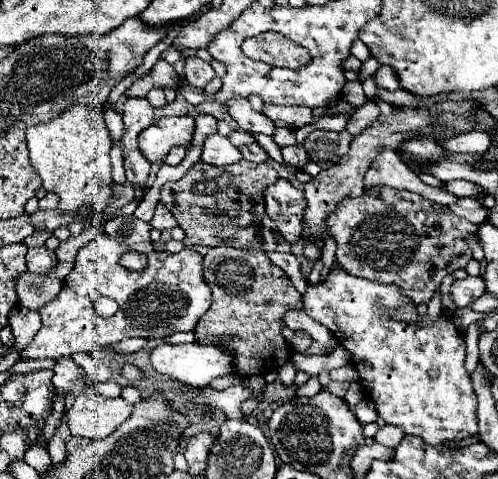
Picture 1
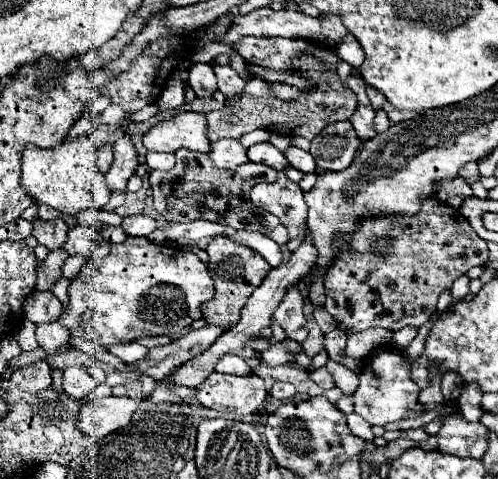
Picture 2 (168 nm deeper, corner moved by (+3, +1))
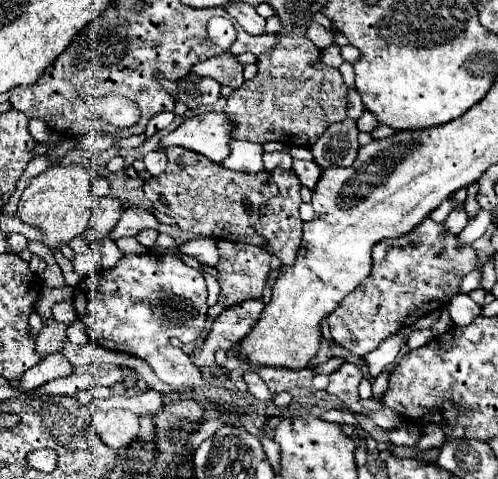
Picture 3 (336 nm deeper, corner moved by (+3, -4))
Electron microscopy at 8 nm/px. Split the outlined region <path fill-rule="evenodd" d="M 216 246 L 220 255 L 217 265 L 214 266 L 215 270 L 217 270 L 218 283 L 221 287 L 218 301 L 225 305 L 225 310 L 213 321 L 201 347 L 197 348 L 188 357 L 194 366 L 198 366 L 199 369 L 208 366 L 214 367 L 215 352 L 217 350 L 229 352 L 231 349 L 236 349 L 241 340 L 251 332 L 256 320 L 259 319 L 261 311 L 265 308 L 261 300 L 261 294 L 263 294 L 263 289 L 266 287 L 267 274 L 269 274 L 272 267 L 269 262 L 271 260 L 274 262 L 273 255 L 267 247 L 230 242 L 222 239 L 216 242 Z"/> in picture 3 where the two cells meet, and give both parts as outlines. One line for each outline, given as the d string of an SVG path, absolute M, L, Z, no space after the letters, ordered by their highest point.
M222 239L216 242L216 246L220 255L217 265L214 266L215 270L217 270L218 283L221 287L218 301L222 302L225 308L230 308L247 300L261 299L261 294L263 294L263 289L268 281L267 274L269 274L272 267L269 262L271 260L274 262L269 248Z
M261 299L247 300L230 308L224 308L212 323L205 341L190 358L199 369L215 365L215 352L236 349L241 340L251 332L265 305Z

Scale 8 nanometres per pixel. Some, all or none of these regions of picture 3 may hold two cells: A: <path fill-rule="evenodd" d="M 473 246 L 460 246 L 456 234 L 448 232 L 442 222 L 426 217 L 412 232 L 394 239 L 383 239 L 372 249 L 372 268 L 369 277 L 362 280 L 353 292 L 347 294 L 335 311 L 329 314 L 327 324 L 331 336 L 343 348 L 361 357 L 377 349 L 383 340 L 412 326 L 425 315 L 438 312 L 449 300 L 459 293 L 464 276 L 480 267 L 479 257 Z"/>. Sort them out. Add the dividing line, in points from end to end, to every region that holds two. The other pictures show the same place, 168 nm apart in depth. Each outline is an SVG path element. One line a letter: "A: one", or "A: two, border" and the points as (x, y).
A: one

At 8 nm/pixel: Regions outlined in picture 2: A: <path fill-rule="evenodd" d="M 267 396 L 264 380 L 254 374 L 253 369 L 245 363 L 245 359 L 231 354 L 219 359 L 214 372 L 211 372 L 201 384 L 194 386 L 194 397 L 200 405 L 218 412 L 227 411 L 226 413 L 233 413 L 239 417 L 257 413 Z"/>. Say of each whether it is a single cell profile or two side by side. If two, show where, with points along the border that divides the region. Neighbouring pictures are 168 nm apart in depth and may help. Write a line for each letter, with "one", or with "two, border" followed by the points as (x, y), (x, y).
A: two, border (214, 372), (241, 376), (254, 374)

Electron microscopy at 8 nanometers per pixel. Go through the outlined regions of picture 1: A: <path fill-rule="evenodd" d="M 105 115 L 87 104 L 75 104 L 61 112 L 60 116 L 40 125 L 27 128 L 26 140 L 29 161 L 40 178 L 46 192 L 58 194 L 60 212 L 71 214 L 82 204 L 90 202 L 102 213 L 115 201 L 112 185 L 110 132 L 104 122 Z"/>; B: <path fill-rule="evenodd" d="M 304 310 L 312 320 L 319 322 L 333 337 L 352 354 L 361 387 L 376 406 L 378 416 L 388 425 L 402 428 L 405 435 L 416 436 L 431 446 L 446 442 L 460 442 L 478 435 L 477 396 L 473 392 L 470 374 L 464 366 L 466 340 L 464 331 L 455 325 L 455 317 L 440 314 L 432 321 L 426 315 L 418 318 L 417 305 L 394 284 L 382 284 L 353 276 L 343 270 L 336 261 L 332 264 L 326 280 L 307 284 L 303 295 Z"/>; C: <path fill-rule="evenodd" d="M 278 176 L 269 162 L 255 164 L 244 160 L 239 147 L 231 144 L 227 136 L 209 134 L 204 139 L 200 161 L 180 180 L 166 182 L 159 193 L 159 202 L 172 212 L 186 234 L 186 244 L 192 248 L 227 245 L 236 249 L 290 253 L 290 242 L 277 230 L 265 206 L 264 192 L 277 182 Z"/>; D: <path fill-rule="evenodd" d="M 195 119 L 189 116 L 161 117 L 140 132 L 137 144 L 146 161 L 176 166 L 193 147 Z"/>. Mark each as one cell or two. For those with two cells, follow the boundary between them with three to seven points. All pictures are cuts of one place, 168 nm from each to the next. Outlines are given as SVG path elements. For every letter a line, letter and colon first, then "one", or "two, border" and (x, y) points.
A: one
B: one
C: two, border (242, 159), (225, 165), (214, 165), (200, 161)
D: two, border (191, 142), (175, 145), (167, 153), (163, 162)

